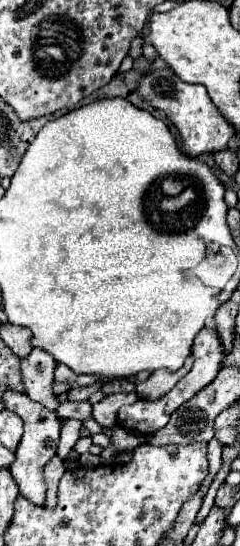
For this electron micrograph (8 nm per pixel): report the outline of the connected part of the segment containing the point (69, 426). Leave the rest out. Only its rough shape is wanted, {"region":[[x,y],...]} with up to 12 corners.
{"region":[[63,421],[57,455],[65,459],[81,437],[79,421]]}

